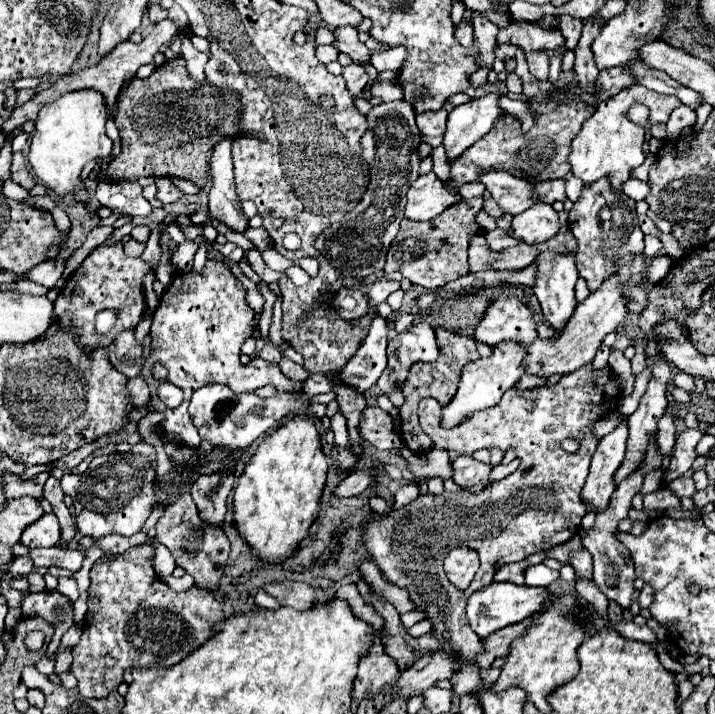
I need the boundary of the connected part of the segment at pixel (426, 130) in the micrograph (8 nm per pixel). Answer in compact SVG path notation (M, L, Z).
M444 108L428 110L428 112L422 112L416 116L416 124L418 124L420 132L426 136L442 136L446 130L446 118L448 118L448 112Z

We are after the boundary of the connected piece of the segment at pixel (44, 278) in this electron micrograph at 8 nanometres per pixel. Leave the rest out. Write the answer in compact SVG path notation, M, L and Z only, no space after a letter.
M52 258L52 260L46 260L44 264L38 264L38 266L30 268L28 272L24 272L24 276L30 282L42 284L46 288L52 288L56 284L56 280L62 276L62 270L64 270L64 262Z

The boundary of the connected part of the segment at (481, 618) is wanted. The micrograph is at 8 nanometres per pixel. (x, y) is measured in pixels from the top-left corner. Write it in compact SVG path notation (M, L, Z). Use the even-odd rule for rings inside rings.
M492 582L468 598L468 622L480 638L488 638L492 632L524 620L524 616L532 616L532 612L540 612L540 604L550 598L552 592L548 592L548 588L534 588L526 584L518 586L512 582Z

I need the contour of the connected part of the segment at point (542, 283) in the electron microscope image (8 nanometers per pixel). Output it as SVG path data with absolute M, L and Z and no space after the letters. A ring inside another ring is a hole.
M544 250L536 256L534 260L536 264L536 284L534 284L534 294L542 306L542 314L546 316L546 320L552 324L554 330L564 328L564 322L568 322L568 318L572 316L574 308L576 308L576 298L574 298L574 284L578 280L578 272L576 272L576 264L574 264L574 252L552 252L552 250Z

